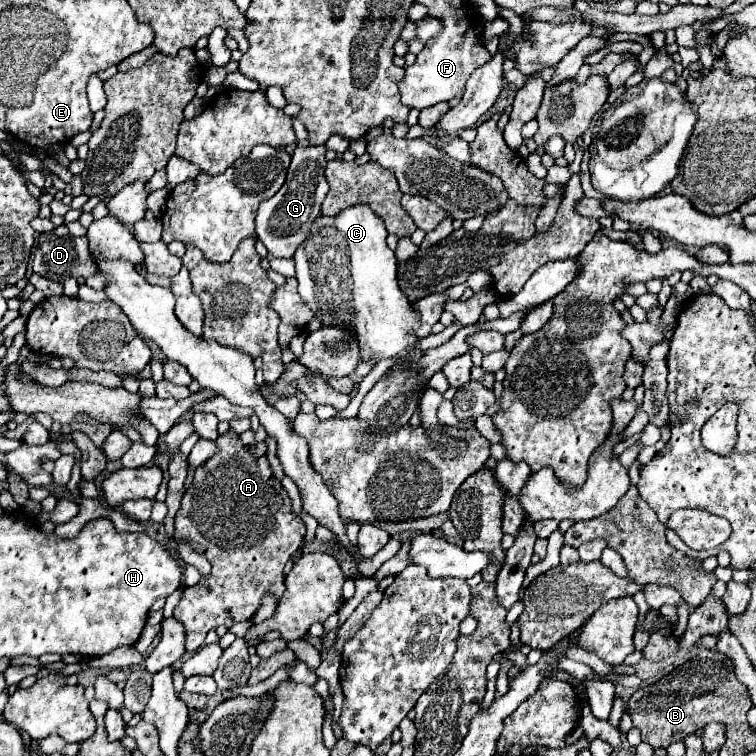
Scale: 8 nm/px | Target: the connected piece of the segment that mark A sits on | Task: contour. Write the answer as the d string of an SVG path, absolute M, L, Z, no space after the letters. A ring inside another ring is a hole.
M232 430L220 434L216 444L218 452L210 460L206 460L206 464L200 464L196 468L194 480L186 488L182 506L176 514L176 538L188 540L196 550L204 552L204 556L212 562L212 574L208 578L202 578L200 584L184 588L184 596L180 604L174 608L174 618L186 630L188 652L200 650L210 630L218 626L232 628L242 620L250 620L256 614L260 600L266 592L272 592L276 598L280 598L286 590L284 586L286 562L300 548L306 534L302 518L292 512L290 496L270 470L270 464L266 460L266 444L260 442L254 448L246 448L240 442L240 436L234 434Z

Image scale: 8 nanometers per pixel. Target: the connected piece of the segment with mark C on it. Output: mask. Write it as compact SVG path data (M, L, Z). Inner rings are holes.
M358 202L350 208L344 208L334 218L318 216L318 220L310 226L308 238L298 246L298 252L294 254L300 296L306 300L308 308L324 322L324 326L348 328L358 334L364 362L392 358L398 352L406 352L418 340L410 334L414 328L418 328L418 312L412 310L412 304L398 286L396 256L388 248L386 236L388 232L382 224L382 218L376 216L368 204Z

